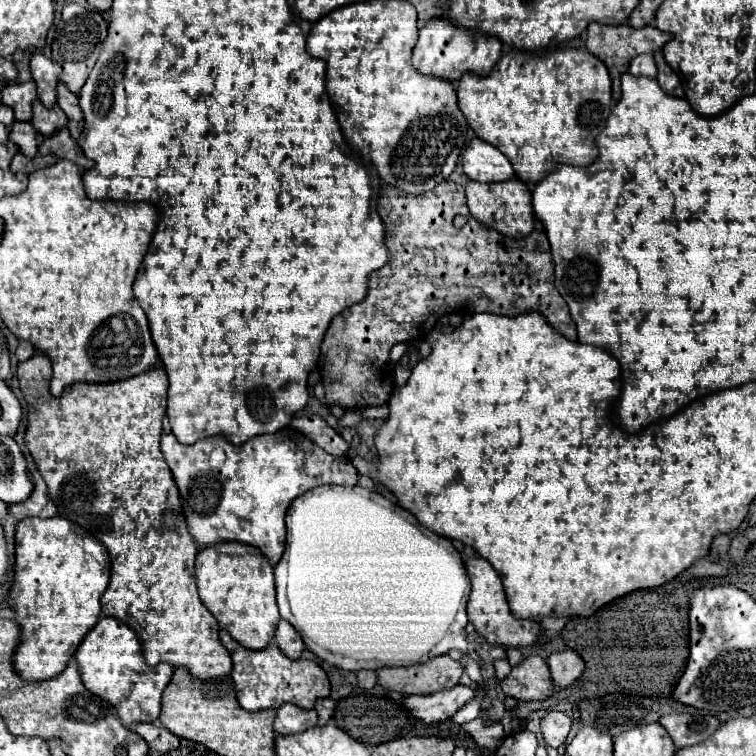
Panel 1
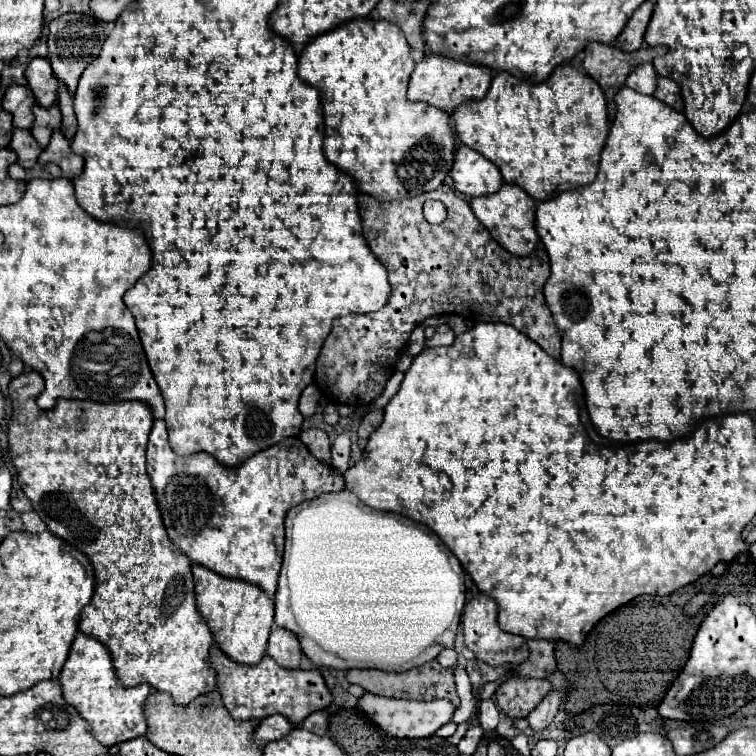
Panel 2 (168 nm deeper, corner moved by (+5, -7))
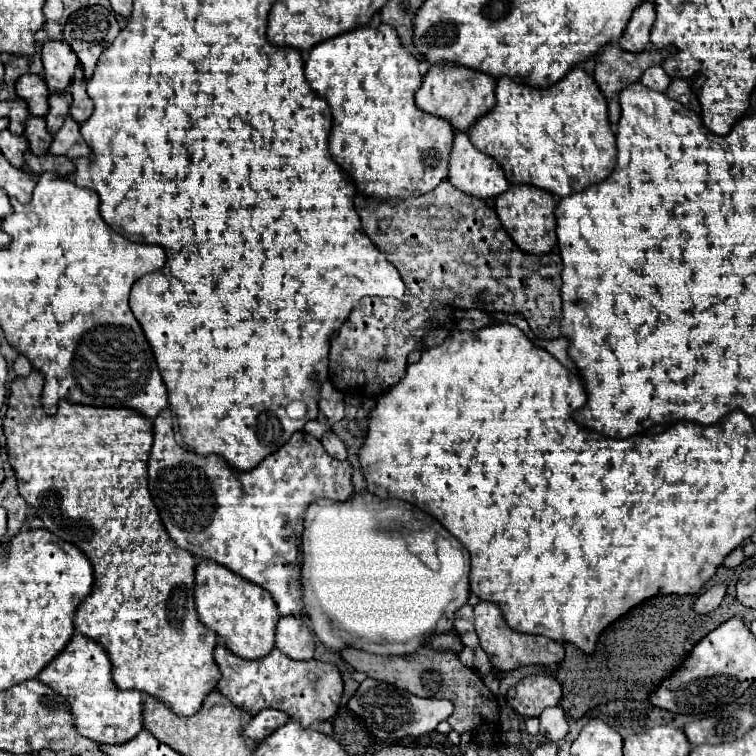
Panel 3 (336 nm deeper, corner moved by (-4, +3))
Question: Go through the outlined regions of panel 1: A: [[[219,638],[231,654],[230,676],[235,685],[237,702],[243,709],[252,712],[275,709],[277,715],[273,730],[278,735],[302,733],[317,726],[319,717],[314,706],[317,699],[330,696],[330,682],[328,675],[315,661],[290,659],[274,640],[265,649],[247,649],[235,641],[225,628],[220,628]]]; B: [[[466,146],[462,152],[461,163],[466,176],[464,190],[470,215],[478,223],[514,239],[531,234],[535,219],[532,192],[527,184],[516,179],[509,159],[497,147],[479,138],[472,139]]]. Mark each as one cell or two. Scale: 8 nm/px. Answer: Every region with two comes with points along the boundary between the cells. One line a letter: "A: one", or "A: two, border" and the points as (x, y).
A: two, border (313, 708), (300, 708), (296, 704), (284, 702), (275, 709)
B: two, border (515, 178), (494, 182), (466, 179)

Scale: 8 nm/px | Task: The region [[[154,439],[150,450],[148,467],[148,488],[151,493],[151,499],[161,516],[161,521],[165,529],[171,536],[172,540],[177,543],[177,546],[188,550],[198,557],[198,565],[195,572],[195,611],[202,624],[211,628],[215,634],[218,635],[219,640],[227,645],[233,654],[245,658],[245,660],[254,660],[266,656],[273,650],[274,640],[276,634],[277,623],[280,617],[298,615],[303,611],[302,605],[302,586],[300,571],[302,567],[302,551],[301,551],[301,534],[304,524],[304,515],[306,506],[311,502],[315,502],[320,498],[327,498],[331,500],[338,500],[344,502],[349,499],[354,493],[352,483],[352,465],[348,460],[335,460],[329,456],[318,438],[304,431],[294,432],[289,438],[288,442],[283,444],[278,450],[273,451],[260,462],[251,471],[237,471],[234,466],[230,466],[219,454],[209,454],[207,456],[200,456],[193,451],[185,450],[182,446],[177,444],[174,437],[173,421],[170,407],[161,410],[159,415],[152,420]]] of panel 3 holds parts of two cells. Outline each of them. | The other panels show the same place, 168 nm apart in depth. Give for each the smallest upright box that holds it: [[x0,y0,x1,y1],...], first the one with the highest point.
[[147,407,353,617],[195,559,279,660]]

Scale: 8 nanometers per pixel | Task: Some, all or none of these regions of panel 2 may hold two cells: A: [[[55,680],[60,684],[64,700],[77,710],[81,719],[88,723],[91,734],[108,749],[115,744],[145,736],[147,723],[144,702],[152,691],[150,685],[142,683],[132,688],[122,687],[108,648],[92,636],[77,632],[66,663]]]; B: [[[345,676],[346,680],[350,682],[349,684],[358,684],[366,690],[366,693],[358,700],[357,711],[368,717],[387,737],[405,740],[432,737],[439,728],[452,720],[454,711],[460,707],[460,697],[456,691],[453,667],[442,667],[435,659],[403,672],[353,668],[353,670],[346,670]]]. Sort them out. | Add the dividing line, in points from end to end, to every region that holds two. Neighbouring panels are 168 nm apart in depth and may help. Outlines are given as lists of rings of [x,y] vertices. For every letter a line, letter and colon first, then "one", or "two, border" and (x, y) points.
A: one
B: two, border (366, 692), (412, 700), (445, 698), (449, 699), (456, 709)

